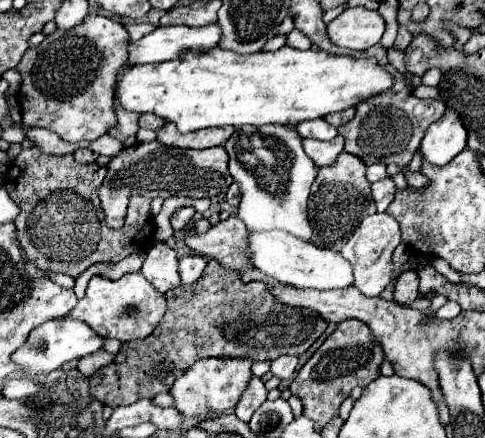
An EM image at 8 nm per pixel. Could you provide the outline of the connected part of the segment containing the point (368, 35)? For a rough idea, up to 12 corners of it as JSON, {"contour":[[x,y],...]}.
{"contour":[[347,8],[327,32],[337,46],[367,50],[385,20],[375,10]]}

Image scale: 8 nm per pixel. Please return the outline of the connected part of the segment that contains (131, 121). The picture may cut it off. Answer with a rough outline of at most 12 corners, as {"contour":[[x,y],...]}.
{"contour":[[115,100],[117,126],[109,136],[125,142],[135,136],[137,114],[125,112]]}

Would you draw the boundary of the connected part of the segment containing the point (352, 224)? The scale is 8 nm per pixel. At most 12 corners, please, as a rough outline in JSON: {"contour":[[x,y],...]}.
{"contour":[[359,156],[319,168],[313,244],[337,250],[375,214]]}

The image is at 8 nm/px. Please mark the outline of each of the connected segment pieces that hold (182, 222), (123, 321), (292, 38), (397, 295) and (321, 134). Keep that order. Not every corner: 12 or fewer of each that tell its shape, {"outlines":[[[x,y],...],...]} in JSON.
{"outlines":[[[195,208],[177,210],[171,216],[173,230],[183,230],[189,224]],[[93,276],[69,318],[101,338],[147,338],[165,296],[141,276]],[[293,29],[287,35],[287,45],[309,50],[311,40]],[[407,270],[397,278],[393,300],[409,306],[419,298],[419,276]],[[307,120],[295,128],[303,138],[333,140],[337,128],[329,122]]]}

